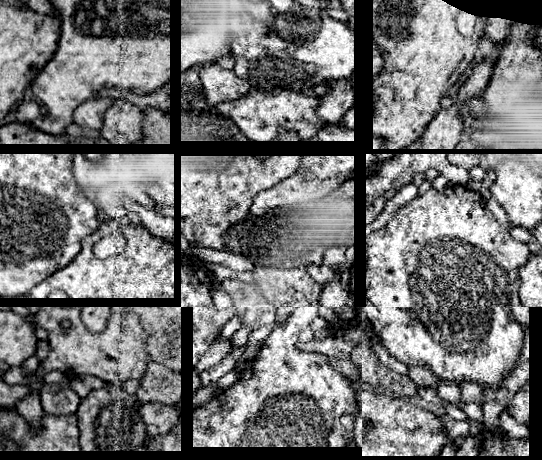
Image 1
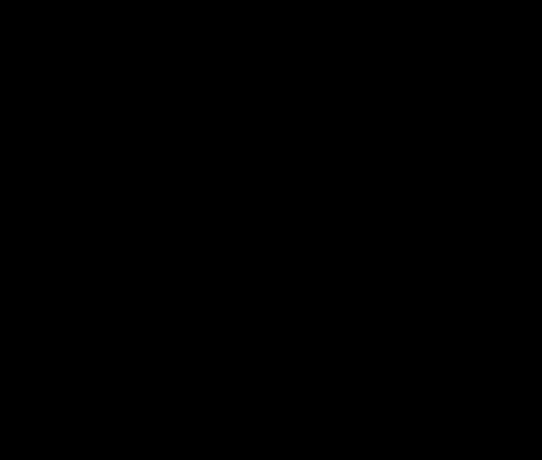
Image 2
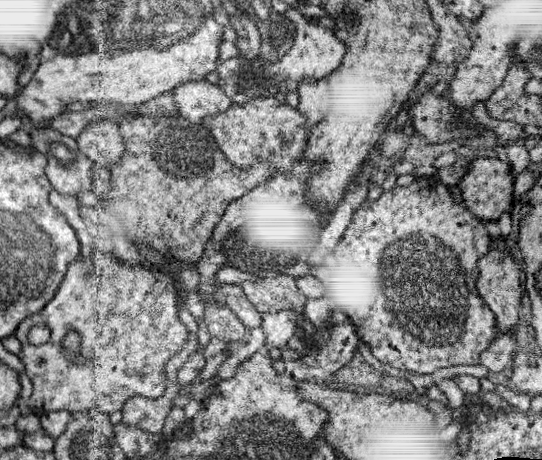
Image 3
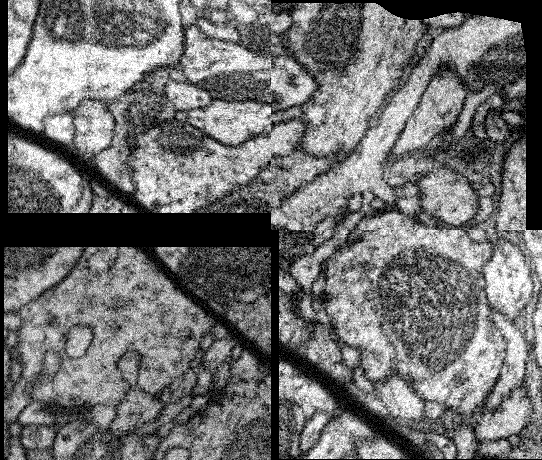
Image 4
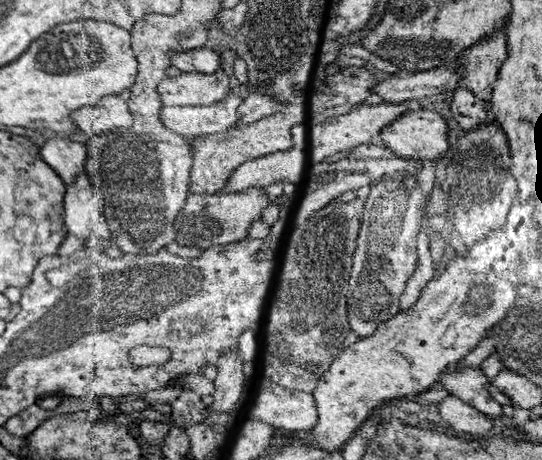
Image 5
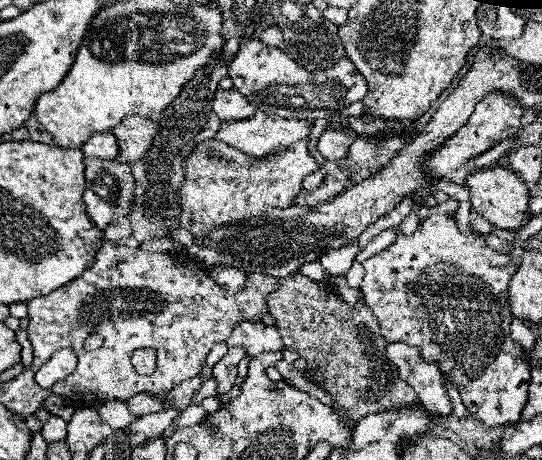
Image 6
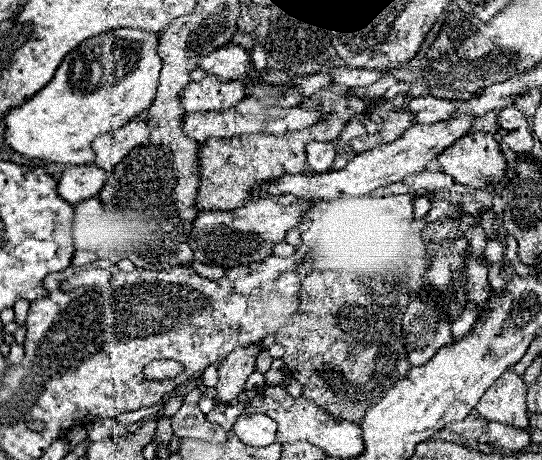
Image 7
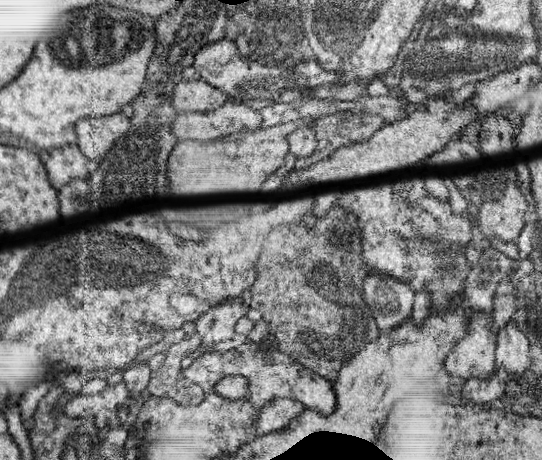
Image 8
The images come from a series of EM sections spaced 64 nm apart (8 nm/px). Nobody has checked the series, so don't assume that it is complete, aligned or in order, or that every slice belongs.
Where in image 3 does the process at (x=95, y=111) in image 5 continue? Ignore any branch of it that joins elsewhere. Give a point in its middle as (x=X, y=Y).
(x=102, y=141)

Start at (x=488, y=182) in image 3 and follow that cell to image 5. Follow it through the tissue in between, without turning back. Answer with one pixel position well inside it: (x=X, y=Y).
(x=420, y=135)

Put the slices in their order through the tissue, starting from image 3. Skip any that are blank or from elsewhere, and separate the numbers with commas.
3, 1, 4, 6, 8, 7, 5

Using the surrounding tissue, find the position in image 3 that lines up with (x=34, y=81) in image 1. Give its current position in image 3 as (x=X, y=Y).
(x=11, y=101)

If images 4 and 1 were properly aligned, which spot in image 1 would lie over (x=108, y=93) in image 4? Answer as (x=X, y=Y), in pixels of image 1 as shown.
(x=141, y=86)

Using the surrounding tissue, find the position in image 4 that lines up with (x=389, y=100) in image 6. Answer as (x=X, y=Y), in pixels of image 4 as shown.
(x=336, y=99)

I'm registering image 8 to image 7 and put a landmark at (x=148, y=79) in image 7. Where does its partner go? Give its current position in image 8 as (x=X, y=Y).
(x=132, y=69)

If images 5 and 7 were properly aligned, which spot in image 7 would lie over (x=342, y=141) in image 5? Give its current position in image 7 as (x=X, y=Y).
(x=390, y=171)

